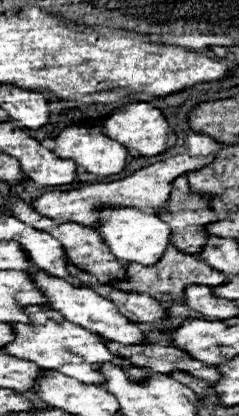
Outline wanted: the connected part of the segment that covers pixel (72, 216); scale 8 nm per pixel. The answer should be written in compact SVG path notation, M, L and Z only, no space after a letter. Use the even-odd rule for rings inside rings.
M180 154L180 156L172 156L168 160L162 162L154 162L146 168L140 168L136 172L132 172L126 178L120 180L110 180L110 182L92 182L92 184L82 184L74 190L56 190L56 192L46 192L42 194L32 206L36 212L40 212L42 216L50 216L54 220L72 220L78 222L82 226L94 226L96 224L96 216L94 216L94 208L102 206L102 204L110 204L110 206L134 206L138 210L144 212L158 212L164 208L170 190L172 190L172 180L176 176L182 176L190 170L198 170L206 164L212 162L212 156L188 156L188 154Z

